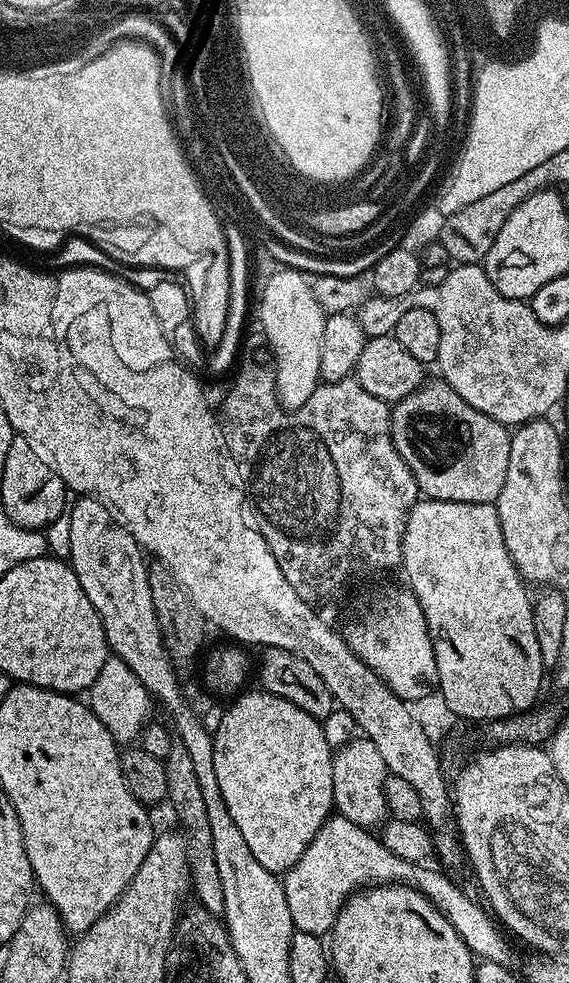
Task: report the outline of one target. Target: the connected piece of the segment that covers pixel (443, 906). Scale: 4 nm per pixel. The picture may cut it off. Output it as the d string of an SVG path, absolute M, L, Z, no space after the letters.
M333 814L321 826L318 834L314 834L310 846L306 846L298 862L294 862L289 872L283 873L286 906L290 906L293 929L321 938L327 937L342 906L353 892L378 884L405 884L421 892L447 918L450 926L458 930L462 942L466 942L473 957L495 964L511 965L513 961L512 948L508 945L509 937L502 931L493 913L479 899L471 900L446 873L439 872L444 870L428 867L432 866L398 858L398 854L386 850L379 835L350 822L350 818Z

